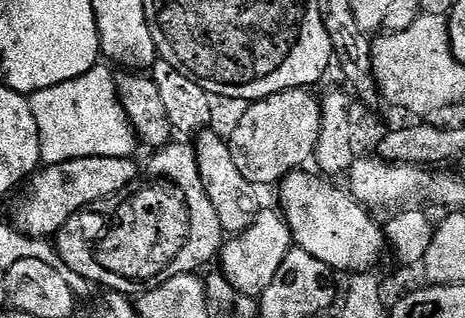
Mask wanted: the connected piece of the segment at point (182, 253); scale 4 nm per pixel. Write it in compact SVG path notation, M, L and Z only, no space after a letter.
M173 141L167 147L161 147L155 152L156 155L152 159L153 168L158 169L161 177L188 177L184 179L182 191L176 191L182 199L182 209L184 209L184 237L180 241L180 247L176 249L176 253L172 255L172 259L168 261L170 265L170 273L164 273L170 277L178 277L179 275L191 275L199 272L199 267L204 267L208 262L215 260L220 252L222 244L225 242L226 236L222 225L218 225L218 213L214 213L214 205L210 205L210 197L206 197L206 189L202 185L202 177L198 173L198 161L196 160L196 150L193 146L179 141Z

